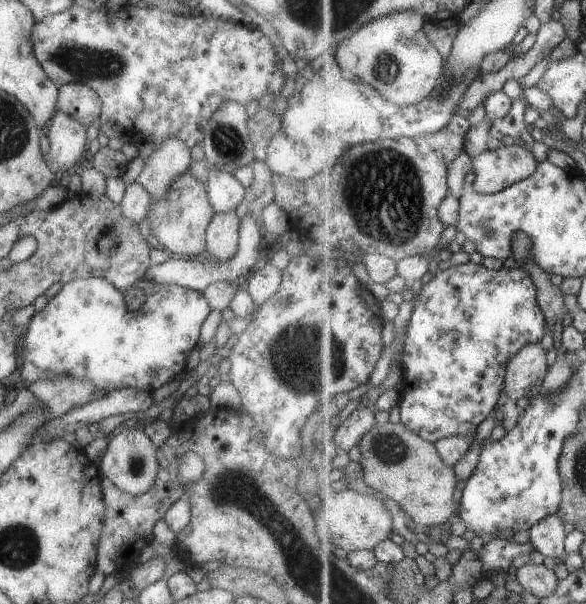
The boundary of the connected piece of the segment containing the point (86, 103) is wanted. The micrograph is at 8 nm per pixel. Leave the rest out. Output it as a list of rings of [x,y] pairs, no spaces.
[[[70,82],[59,87],[56,109],[88,127],[99,120],[102,102],[91,87]]]

